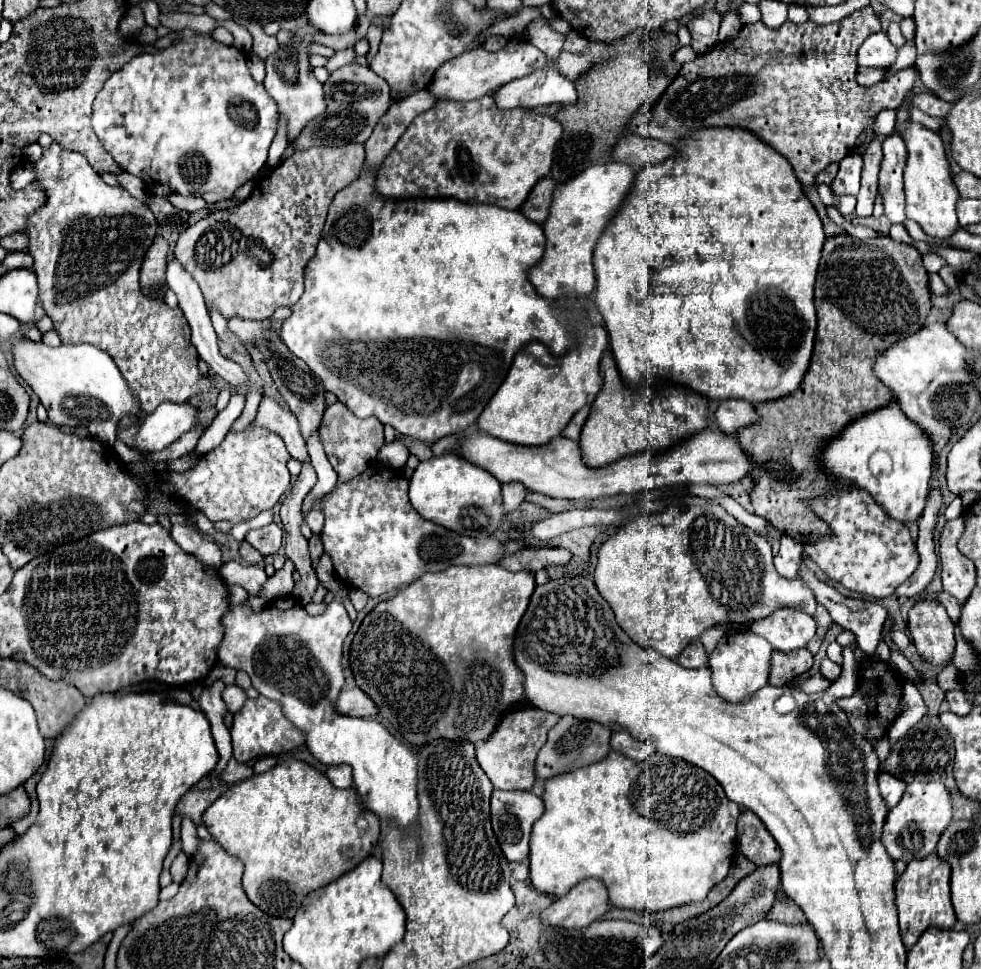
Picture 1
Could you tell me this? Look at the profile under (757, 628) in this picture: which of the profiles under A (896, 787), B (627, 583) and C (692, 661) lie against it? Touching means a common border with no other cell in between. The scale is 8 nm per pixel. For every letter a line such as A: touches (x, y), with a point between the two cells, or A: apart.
A: apart
B: touches (778, 610)
C: apart

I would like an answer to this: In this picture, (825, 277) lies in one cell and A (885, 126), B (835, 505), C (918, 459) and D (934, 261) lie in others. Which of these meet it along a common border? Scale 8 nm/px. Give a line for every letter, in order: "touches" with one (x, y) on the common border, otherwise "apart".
A: apart
B: touches (820, 516)
C: touches (839, 433)
D: touches (924, 266)

